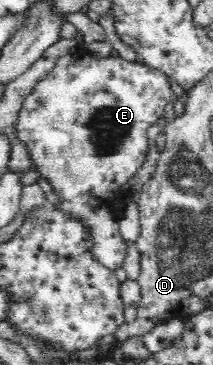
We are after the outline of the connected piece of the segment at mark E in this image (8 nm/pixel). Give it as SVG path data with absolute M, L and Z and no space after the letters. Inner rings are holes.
M78 48L56 58L52 70L32 88L18 112L16 134L32 159L33 170L46 178L62 200L54 204L54 208L84 225L89 256L110 270L122 267L127 253L127 243L119 231L117 219L122 206L112 204L122 192L120 186L144 164L148 150L148 128L164 116L164 106L173 99L169 77L161 70L142 61L126 61L120 56L94 58L94 54L86 48Z

